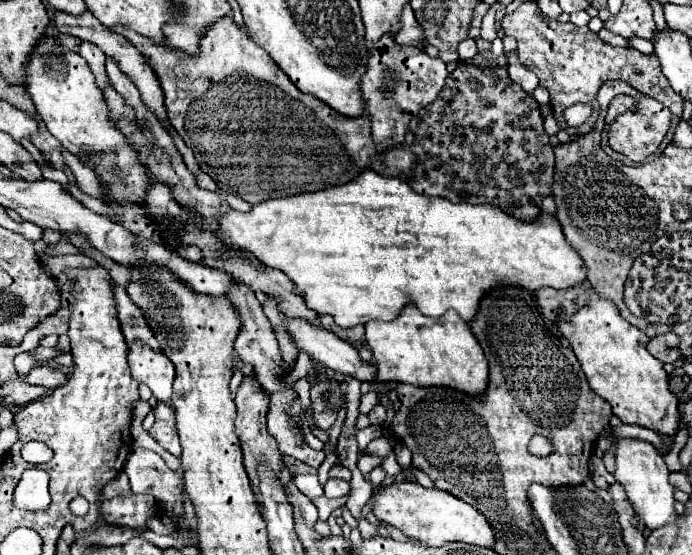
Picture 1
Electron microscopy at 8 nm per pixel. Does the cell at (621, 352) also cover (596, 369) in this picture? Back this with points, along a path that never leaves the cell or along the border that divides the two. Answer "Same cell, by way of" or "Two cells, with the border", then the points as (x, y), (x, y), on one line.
Same cell, by way of (607, 357)

